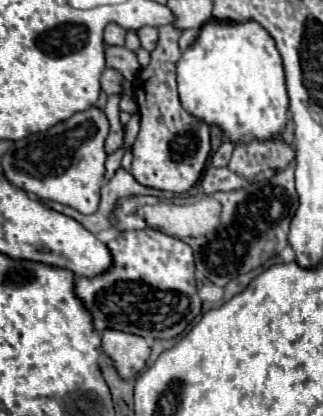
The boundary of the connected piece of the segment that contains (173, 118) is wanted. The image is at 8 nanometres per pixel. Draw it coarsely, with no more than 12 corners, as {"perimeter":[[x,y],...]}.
{"perimeter":[[158,27],[134,81],[140,133],[130,173],[186,193],[210,155],[210,129],[176,91],[180,31]]}

